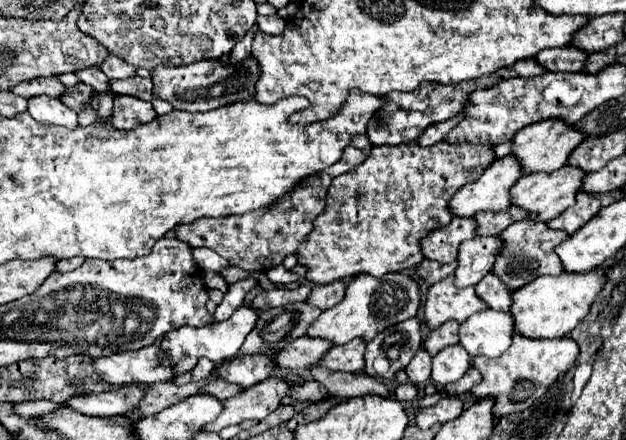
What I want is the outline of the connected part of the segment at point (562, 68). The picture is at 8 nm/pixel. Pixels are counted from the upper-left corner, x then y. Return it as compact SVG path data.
M573 46L549 48L537 52L535 60L549 72L581 72L587 54Z

